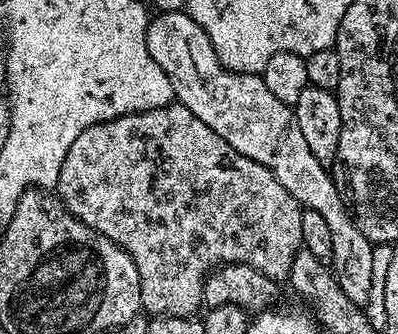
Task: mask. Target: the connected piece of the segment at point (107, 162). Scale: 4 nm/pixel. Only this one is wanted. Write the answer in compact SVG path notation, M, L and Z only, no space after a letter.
M165 104L162 108L154 108L146 112L137 114L127 114L114 120L106 120L102 124L94 124L70 144L70 152L66 152L66 160L62 160L60 175L55 184L58 191L58 197L63 202L65 208L74 215L82 224L94 228L102 236L114 240L118 248L122 248L134 260L138 268L138 280L140 281L140 304L143 313L148 316L182 316L191 318L197 313L196 309L201 309L204 301L204 282L208 275L216 269L217 266L228 266L234 264L246 264L258 272L262 272L268 278L273 280L287 279L290 272L290 264L294 264L294 256L302 248L302 207L282 184L262 164L242 156L214 128L206 128L190 108L179 104Z

